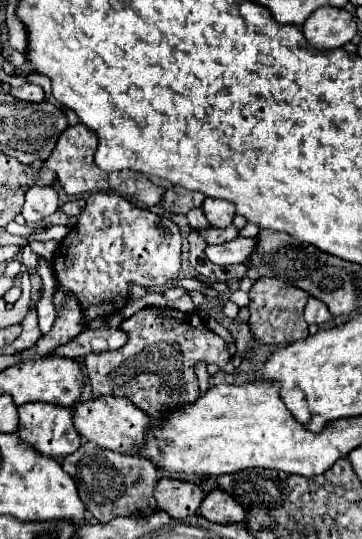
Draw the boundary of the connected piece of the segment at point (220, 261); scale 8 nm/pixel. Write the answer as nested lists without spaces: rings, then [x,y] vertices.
[[[237,237],[229,243],[221,245],[207,245],[205,255],[211,263],[217,265],[233,265],[233,263],[245,263],[251,257],[251,251],[255,247],[255,239]]]

